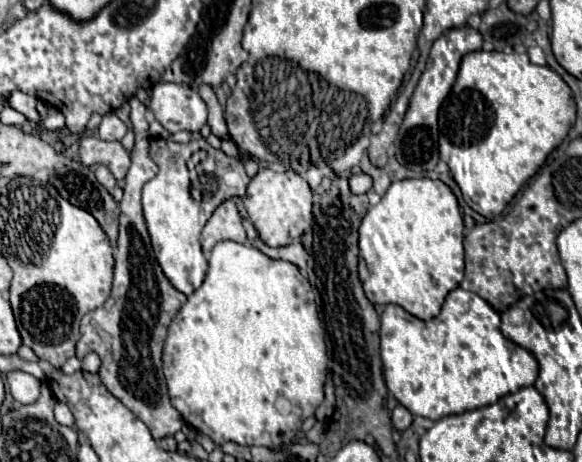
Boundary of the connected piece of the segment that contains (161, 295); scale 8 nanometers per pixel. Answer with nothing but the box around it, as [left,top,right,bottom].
[77,99,187,439]

